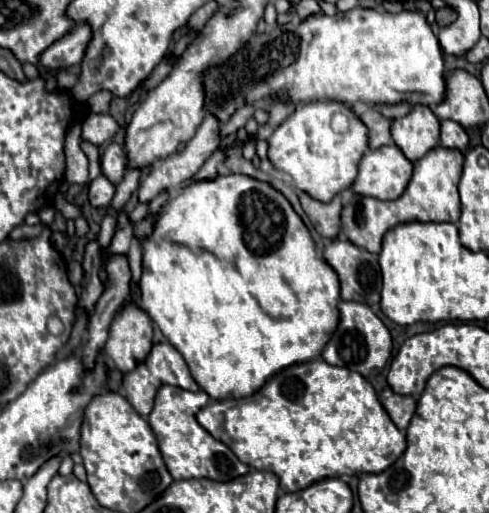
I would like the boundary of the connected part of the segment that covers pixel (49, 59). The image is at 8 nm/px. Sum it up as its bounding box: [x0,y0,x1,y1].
[40,24,90,70]

